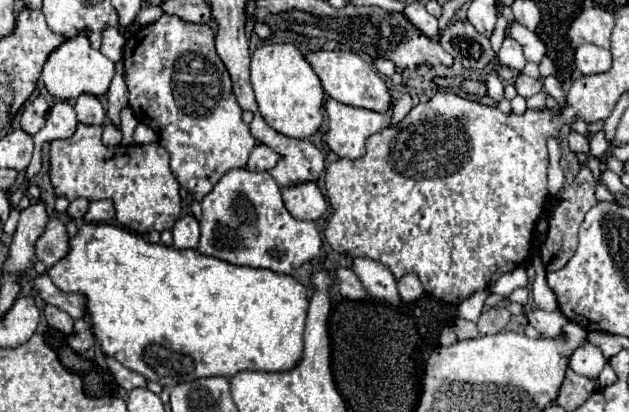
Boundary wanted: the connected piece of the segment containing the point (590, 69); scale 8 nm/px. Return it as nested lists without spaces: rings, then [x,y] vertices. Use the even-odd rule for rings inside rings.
[[[586,43],[586,45],[580,45],[576,49],[574,63],[584,75],[604,73],[604,71],[608,71],[612,67],[612,55],[610,55],[608,49],[602,49],[602,47],[596,47],[592,43]]]

